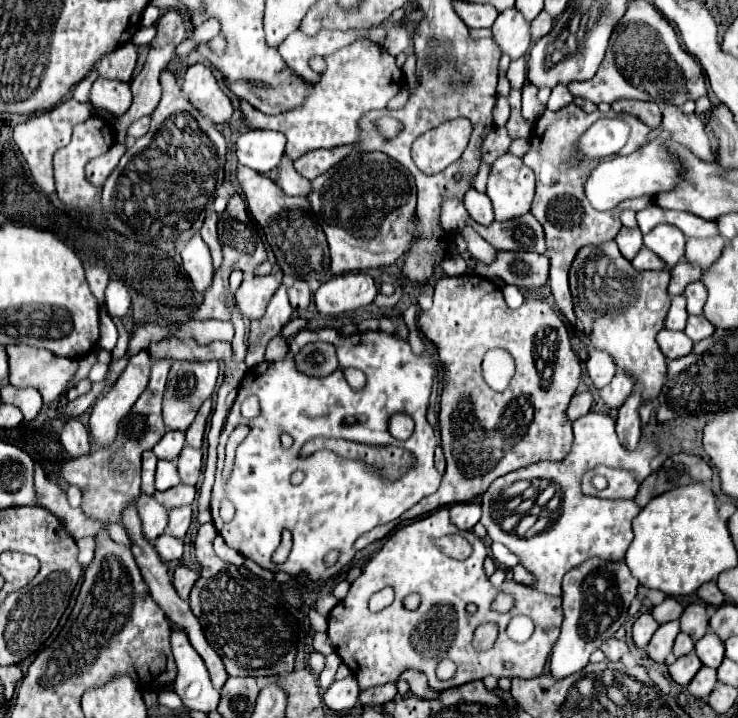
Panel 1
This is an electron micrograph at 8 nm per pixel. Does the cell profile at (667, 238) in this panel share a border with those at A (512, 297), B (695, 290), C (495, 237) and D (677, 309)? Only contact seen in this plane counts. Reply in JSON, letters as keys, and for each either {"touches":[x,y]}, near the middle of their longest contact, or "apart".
{"A":"apart","B":"apart","C":"apart","D":"apart"}

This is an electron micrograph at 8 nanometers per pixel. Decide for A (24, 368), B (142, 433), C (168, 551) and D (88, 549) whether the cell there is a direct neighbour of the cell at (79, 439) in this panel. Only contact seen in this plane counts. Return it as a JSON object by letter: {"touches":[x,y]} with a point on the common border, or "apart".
{"A":"apart","B":{"touches":[83,454]},"C":"apart","D":"apart"}

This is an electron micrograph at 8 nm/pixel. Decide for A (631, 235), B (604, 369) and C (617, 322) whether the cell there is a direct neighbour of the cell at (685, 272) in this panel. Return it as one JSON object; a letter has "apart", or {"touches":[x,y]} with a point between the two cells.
{"A":"apart","B":"apart","C":{"touches":[668,283]}}

